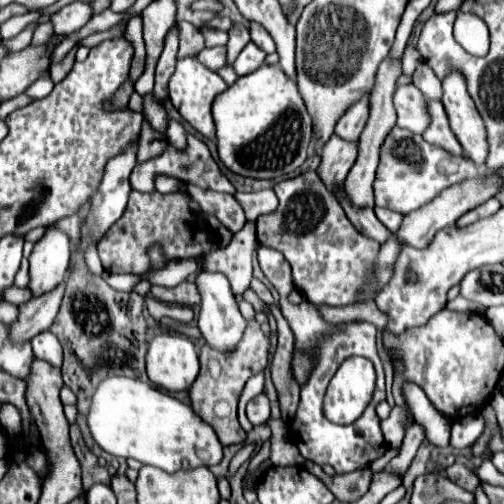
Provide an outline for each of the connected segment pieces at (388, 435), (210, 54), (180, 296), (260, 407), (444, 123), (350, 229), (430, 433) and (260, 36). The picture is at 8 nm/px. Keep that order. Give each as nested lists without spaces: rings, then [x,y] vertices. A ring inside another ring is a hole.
[[[394,406],[391,410],[391,416],[387,420],[381,420],[381,430],[383,430],[385,442],[393,448],[401,446],[403,436],[412,424],[413,422],[407,423],[407,412],[403,408]]]
[[[215,46],[215,48],[203,48],[197,58],[211,70],[219,70],[227,64],[227,46]]]
[[[181,282],[175,288],[165,288],[165,294],[153,294],[153,296],[159,298],[161,302],[167,302],[167,304],[181,304],[181,306],[199,304],[197,288],[193,282]]]
[[[265,394],[255,396],[249,404],[247,404],[247,418],[253,426],[265,424],[269,420],[269,400]]]
[[[427,100],[427,112],[431,118],[429,128],[423,132],[423,138],[431,144],[437,144],[453,154],[463,154],[461,144],[457,142],[457,138],[453,136],[451,128],[449,128],[449,120],[445,116],[443,104],[439,100]]]
[[[307,170],[297,178],[275,184],[279,208],[273,214],[257,218],[257,240],[261,246],[279,250],[291,264],[297,290],[311,304],[347,306],[357,296],[357,284],[365,276],[365,268],[377,256],[379,242],[363,236],[345,216],[333,192],[321,182],[315,170]]]
[[[417,384],[405,386],[405,398],[409,400],[409,406],[415,414],[415,420],[423,424],[427,440],[431,440],[435,446],[447,446],[449,444],[449,432],[451,432],[451,420],[445,418],[425,396],[423,388]]]
[[[251,24],[251,42],[255,42],[263,52],[273,54],[275,52],[275,42],[273,38],[265,32],[265,28],[261,28],[259,24]]]

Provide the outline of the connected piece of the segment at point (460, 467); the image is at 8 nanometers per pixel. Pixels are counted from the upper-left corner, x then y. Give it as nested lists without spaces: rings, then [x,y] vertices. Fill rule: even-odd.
[[[455,462],[453,466],[449,466],[447,470],[445,470],[445,474],[447,474],[447,478],[449,480],[453,480],[455,484],[459,484],[461,488],[465,488],[465,490],[469,490],[469,492],[473,492],[477,486],[479,486],[479,478],[473,474],[473,470],[467,466],[467,464],[463,464],[463,462]]]

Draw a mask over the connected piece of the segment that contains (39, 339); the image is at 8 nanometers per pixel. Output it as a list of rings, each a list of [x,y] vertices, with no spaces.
[[[41,332],[35,338],[31,338],[33,354],[41,360],[47,360],[53,366],[61,366],[63,362],[63,350],[59,340],[51,332]]]

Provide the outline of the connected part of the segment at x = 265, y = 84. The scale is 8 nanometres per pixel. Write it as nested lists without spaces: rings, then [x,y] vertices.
[[[263,64],[255,72],[237,78],[233,86],[229,86],[223,94],[219,94],[213,102],[213,120],[217,126],[217,152],[221,162],[235,174],[249,178],[281,178],[293,170],[297,170],[309,156],[311,144],[311,126],[313,120],[305,108],[305,102],[297,90],[297,84],[281,72],[281,68]]]

